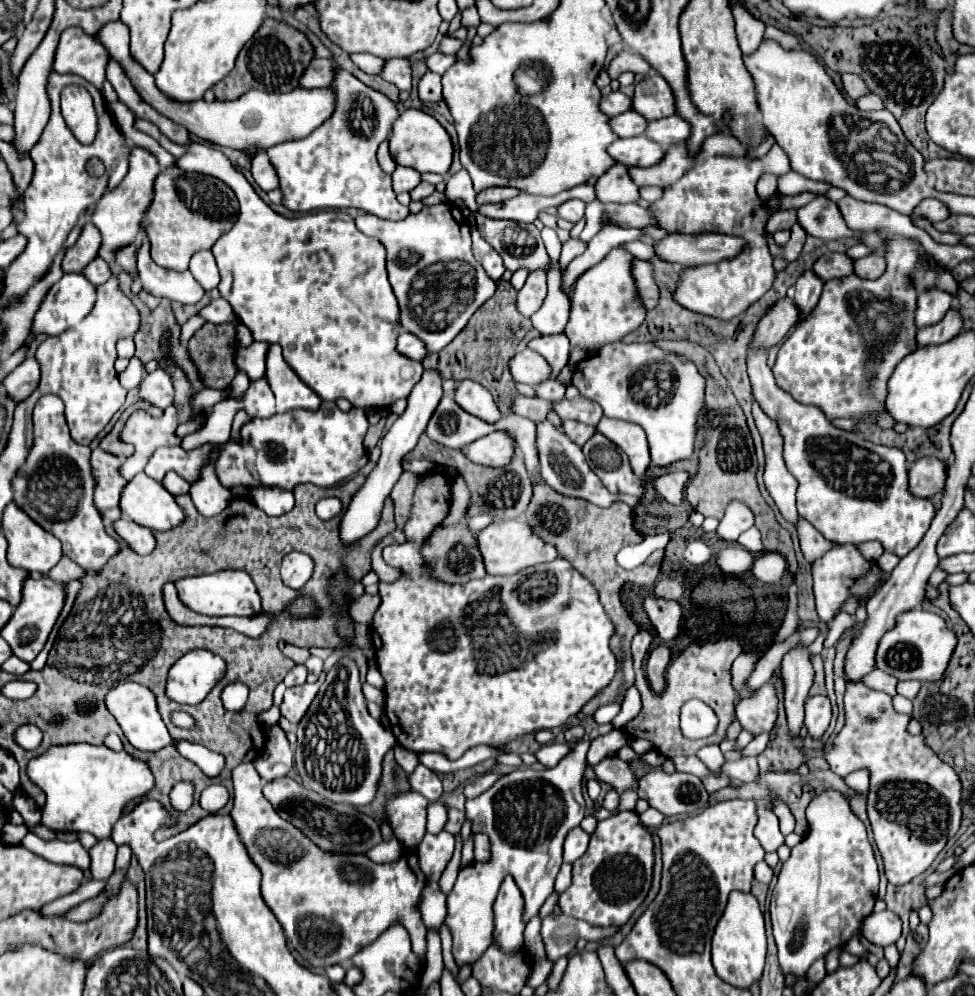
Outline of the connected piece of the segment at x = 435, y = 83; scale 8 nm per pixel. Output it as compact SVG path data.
M424 74L418 84L418 94L422 102L442 102L442 76L440 74Z

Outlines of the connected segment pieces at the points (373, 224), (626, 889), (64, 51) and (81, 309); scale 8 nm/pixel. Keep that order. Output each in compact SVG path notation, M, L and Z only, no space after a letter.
M450 202L424 206L418 214L408 214L398 222L360 214L356 226L366 236L378 238L386 248L388 276L400 302L404 330L422 338L432 352L448 346L470 316L496 292L496 282L470 252L470 226L462 210Z
M620 812L598 822L588 850L572 864L572 884L560 896L560 908L592 926L622 926L644 902L652 886L654 844L636 812Z
M66 28L58 42L58 54L54 58L54 70L60 74L78 74L102 88L104 66L108 54L106 48L80 28Z
M64 274L44 296L40 308L34 314L30 334L32 336L58 336L70 326L78 324L92 310L96 300L96 288L82 274Z

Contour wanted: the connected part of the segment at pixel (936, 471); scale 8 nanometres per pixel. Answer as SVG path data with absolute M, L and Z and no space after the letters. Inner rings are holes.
M926 456L916 460L908 470L908 490L916 498L930 498L944 488L946 468L934 456Z

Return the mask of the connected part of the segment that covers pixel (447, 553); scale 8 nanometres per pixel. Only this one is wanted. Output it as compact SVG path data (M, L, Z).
M456 478L454 498L450 504L448 518L432 530L430 538L424 542L424 546L420 550L420 554L424 556L424 564L430 568L428 574L440 582L446 582L446 584L466 584L470 580L486 576L480 552L476 550L474 534L466 530L466 518L464 518L466 508L468 508L468 488L462 478Z

